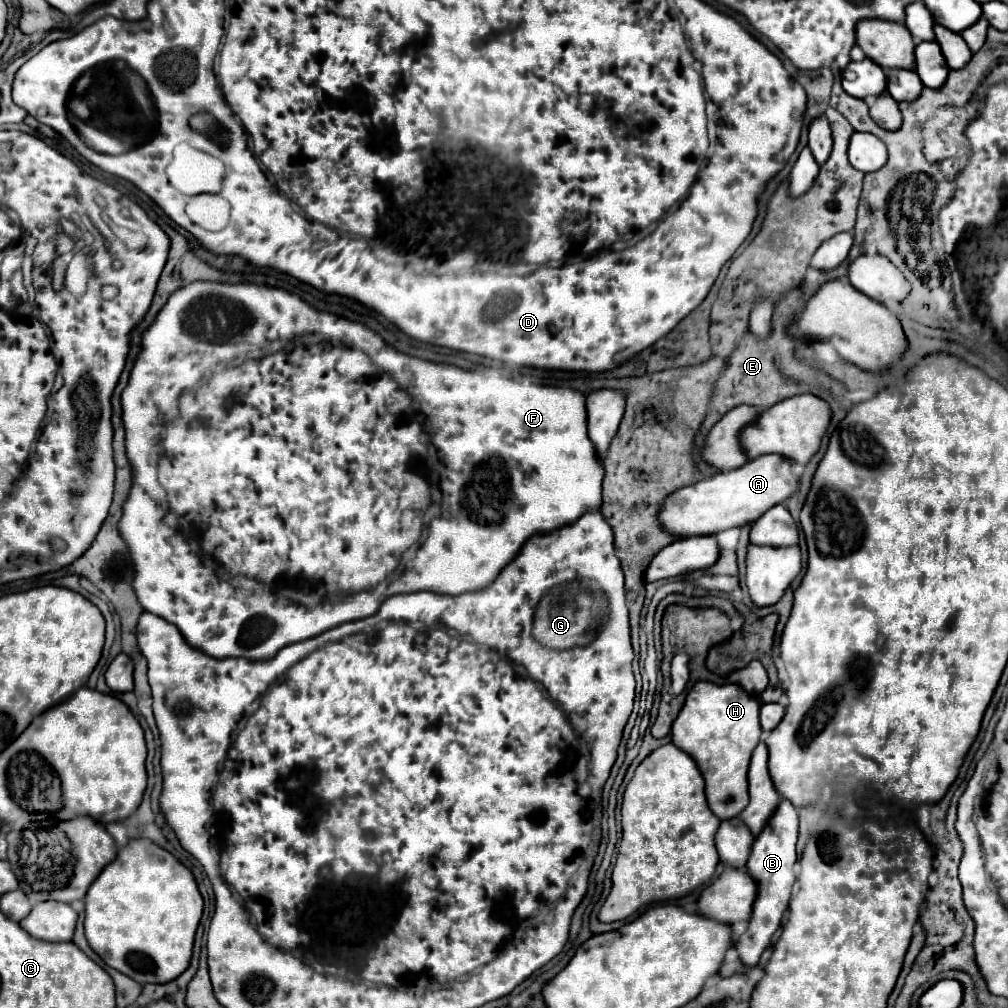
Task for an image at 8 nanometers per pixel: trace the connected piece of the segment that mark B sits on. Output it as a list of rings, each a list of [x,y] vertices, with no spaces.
[[[781,801],[777,807],[777,815],[773,815],[773,821],[769,821],[769,827],[761,831],[761,835],[755,839],[749,861],[747,861],[747,873],[755,879],[757,883],[757,897],[753,903],[753,913],[749,919],[747,931],[733,943],[733,947],[739,953],[739,961],[747,967],[757,965],[761,953],[769,945],[773,933],[781,925],[783,911],[789,905],[791,897],[791,887],[795,883],[795,863],[797,863],[797,853],[795,853],[795,843],[797,843],[797,809],[789,801]]]

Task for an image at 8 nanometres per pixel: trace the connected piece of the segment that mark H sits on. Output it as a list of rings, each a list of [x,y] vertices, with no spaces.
[[[695,683],[687,693],[683,709],[673,721],[673,745],[685,751],[697,763],[705,779],[709,809],[721,821],[735,819],[749,803],[747,767],[755,747],[763,737],[759,725],[759,707],[761,703],[747,691],[741,691],[737,685]]]

